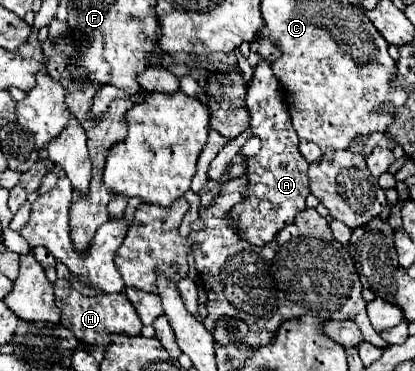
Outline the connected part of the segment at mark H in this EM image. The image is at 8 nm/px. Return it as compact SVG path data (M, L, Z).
M54 289L56 305L62 311L60 323L74 333L74 337L82 345L100 345L110 347L110 335L112 333L126 333L126 335L140 335L142 321L136 315L132 303L122 293L116 295L98 295L98 297L84 297L82 293L74 289Z

